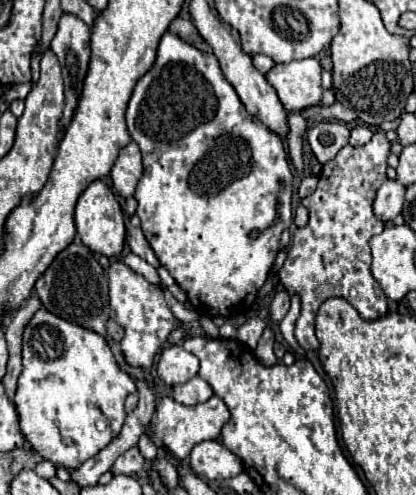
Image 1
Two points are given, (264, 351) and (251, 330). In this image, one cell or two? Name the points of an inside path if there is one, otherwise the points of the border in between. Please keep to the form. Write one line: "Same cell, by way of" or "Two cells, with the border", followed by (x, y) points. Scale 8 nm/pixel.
Two cells, with the border (254, 351), (254, 349), (257, 347), (257, 342), (259, 341), (259, 338), (261, 337), (263, 330), (270, 323)

